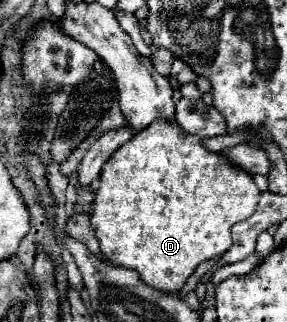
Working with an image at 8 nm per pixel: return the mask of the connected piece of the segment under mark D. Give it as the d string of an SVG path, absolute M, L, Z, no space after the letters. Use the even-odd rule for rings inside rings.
M156 119L122 145L102 167L90 221L106 261L134 269L146 285L172 293L182 289L202 261L230 249L230 227L256 211L258 197L260 189L248 171L232 165L222 153L208 151L198 135L184 133L174 121Z

